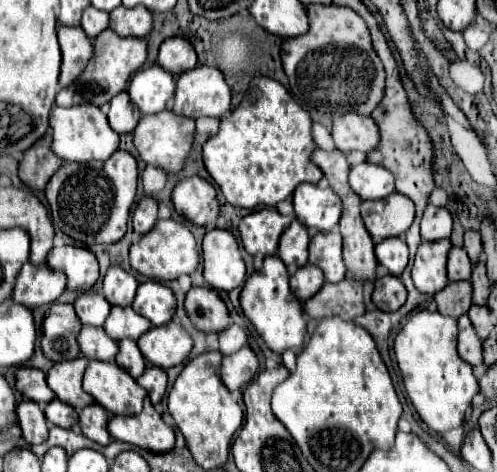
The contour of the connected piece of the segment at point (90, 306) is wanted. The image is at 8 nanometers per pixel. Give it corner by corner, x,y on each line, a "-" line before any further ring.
82,292
74,302
76,314
82,320
82,324
88,326
102,326
106,316
110,314
110,304
102,294
96,292

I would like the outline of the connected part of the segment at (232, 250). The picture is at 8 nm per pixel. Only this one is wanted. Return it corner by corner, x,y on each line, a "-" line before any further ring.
220,228
206,232
202,242
204,278
216,290
232,290
244,284
246,266
236,238

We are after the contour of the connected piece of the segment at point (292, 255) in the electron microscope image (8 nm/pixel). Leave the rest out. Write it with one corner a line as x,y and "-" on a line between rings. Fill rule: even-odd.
292,222
284,234
280,236
280,244
278,244
278,256
284,260
284,264
294,270
300,268
308,262
308,230
304,226
300,226
300,222

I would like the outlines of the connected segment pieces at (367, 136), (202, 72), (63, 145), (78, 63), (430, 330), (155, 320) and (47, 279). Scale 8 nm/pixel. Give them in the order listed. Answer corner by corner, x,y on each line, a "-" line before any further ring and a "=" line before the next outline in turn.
356,112
334,116
332,138
340,152
372,152
380,142
380,132
370,116
360,116
=
196,66
194,70
188,70
188,74
180,74
176,82
176,94
174,94
174,112
188,118
200,118
200,116
214,116
220,118
230,110
230,86
226,84
222,72
218,68
208,66
=
92,104
58,108
54,106
50,112
50,128
52,128
52,152
60,156
64,162
104,162
120,144
118,134
110,128
106,114
=
58,26
58,42
62,50
60,88
68,88
84,72
84,66
92,58
94,48
80,26
=
426,308
418,310
396,336
394,352
408,398
420,418
438,434
460,428
466,410
470,408
470,400
480,386
472,374
472,366
468,366
456,352
456,320
=
148,280
138,286
132,308
138,314
144,314
144,318
148,318
152,326
162,326
174,318
176,296
168,286
156,280
=
26,262
16,278
12,300
26,308
36,308
56,302
64,288
66,288
64,272
52,270
46,264
32,266
30,262

